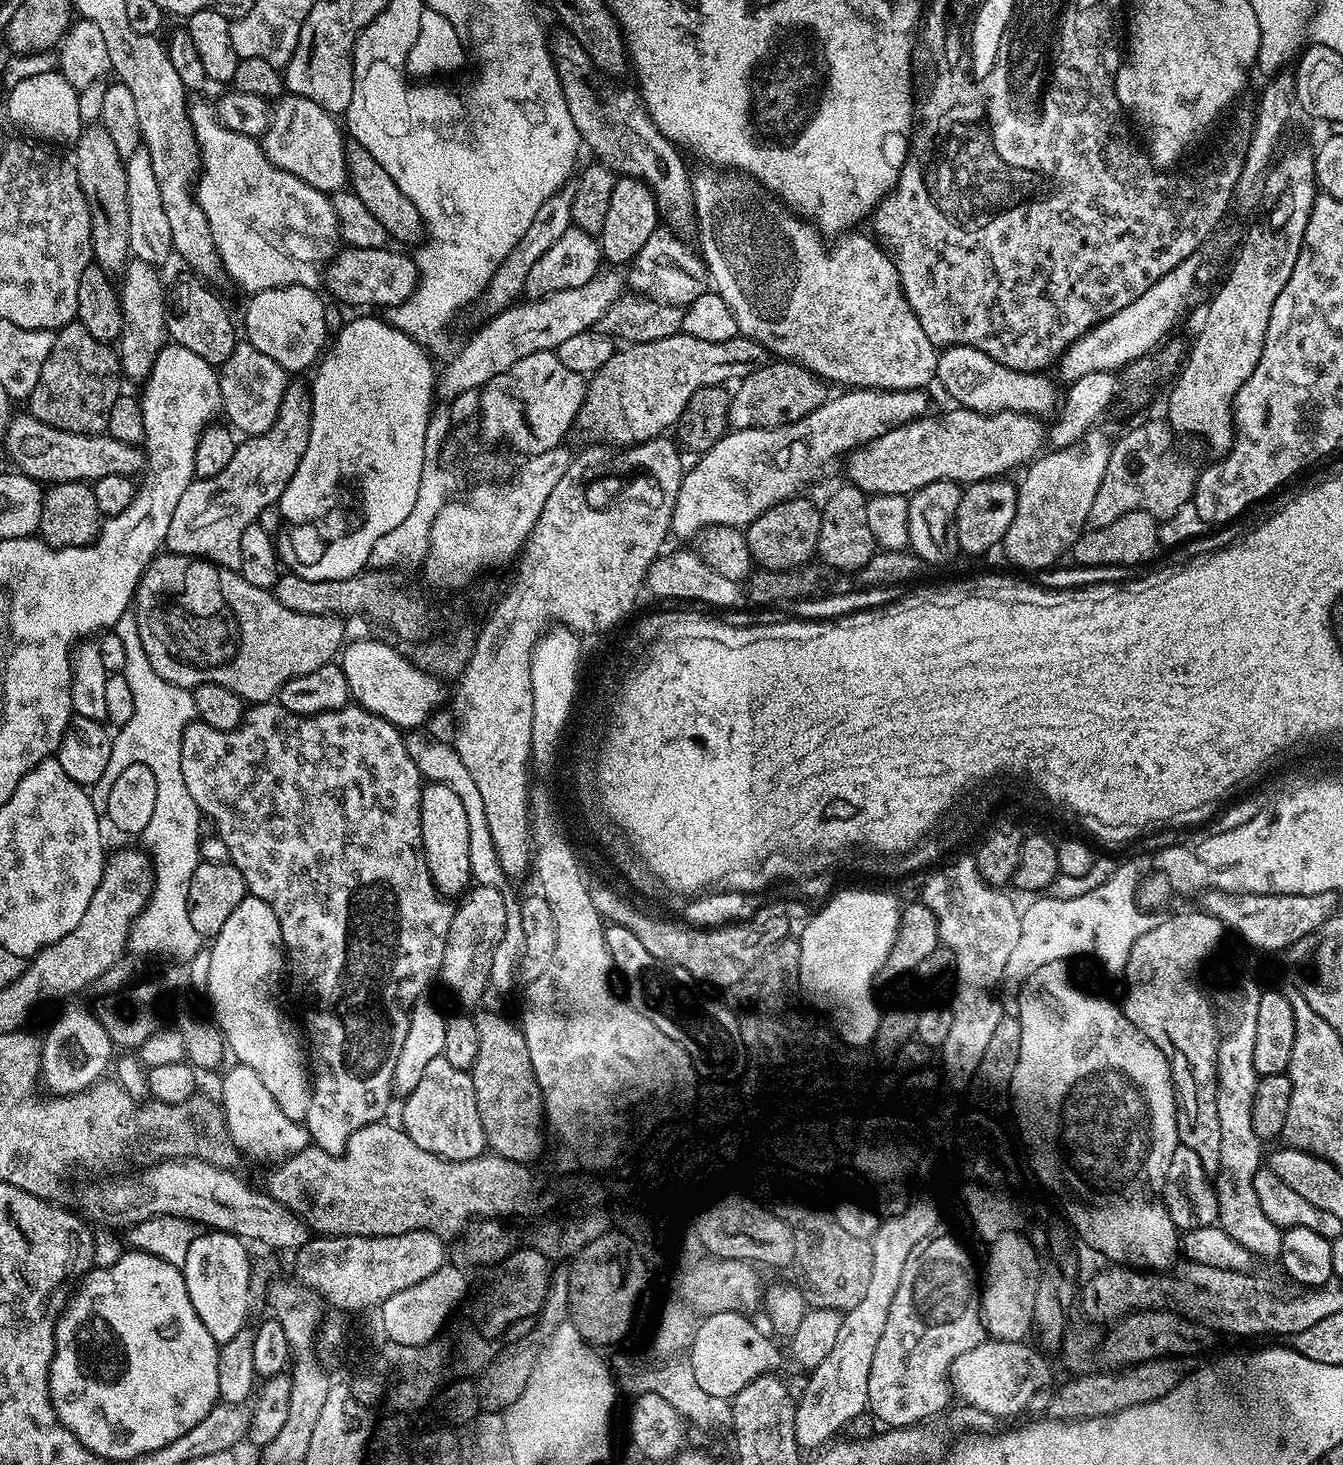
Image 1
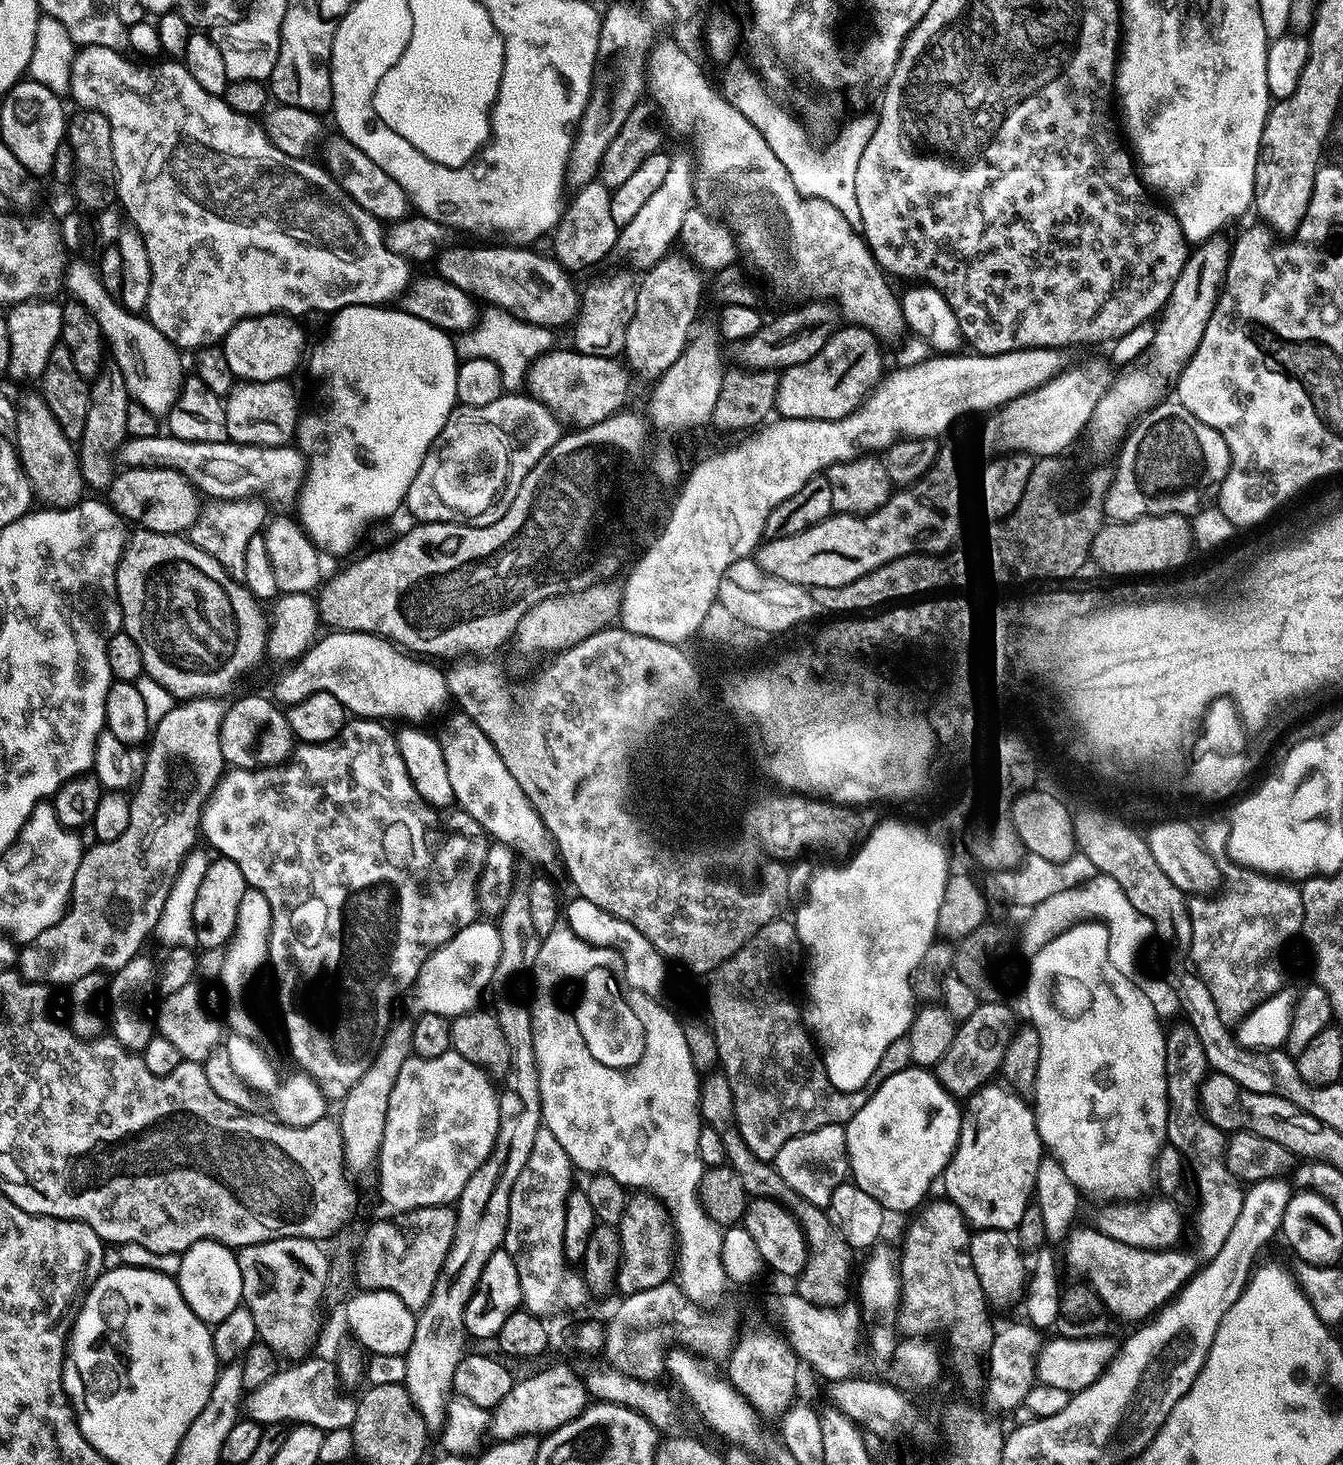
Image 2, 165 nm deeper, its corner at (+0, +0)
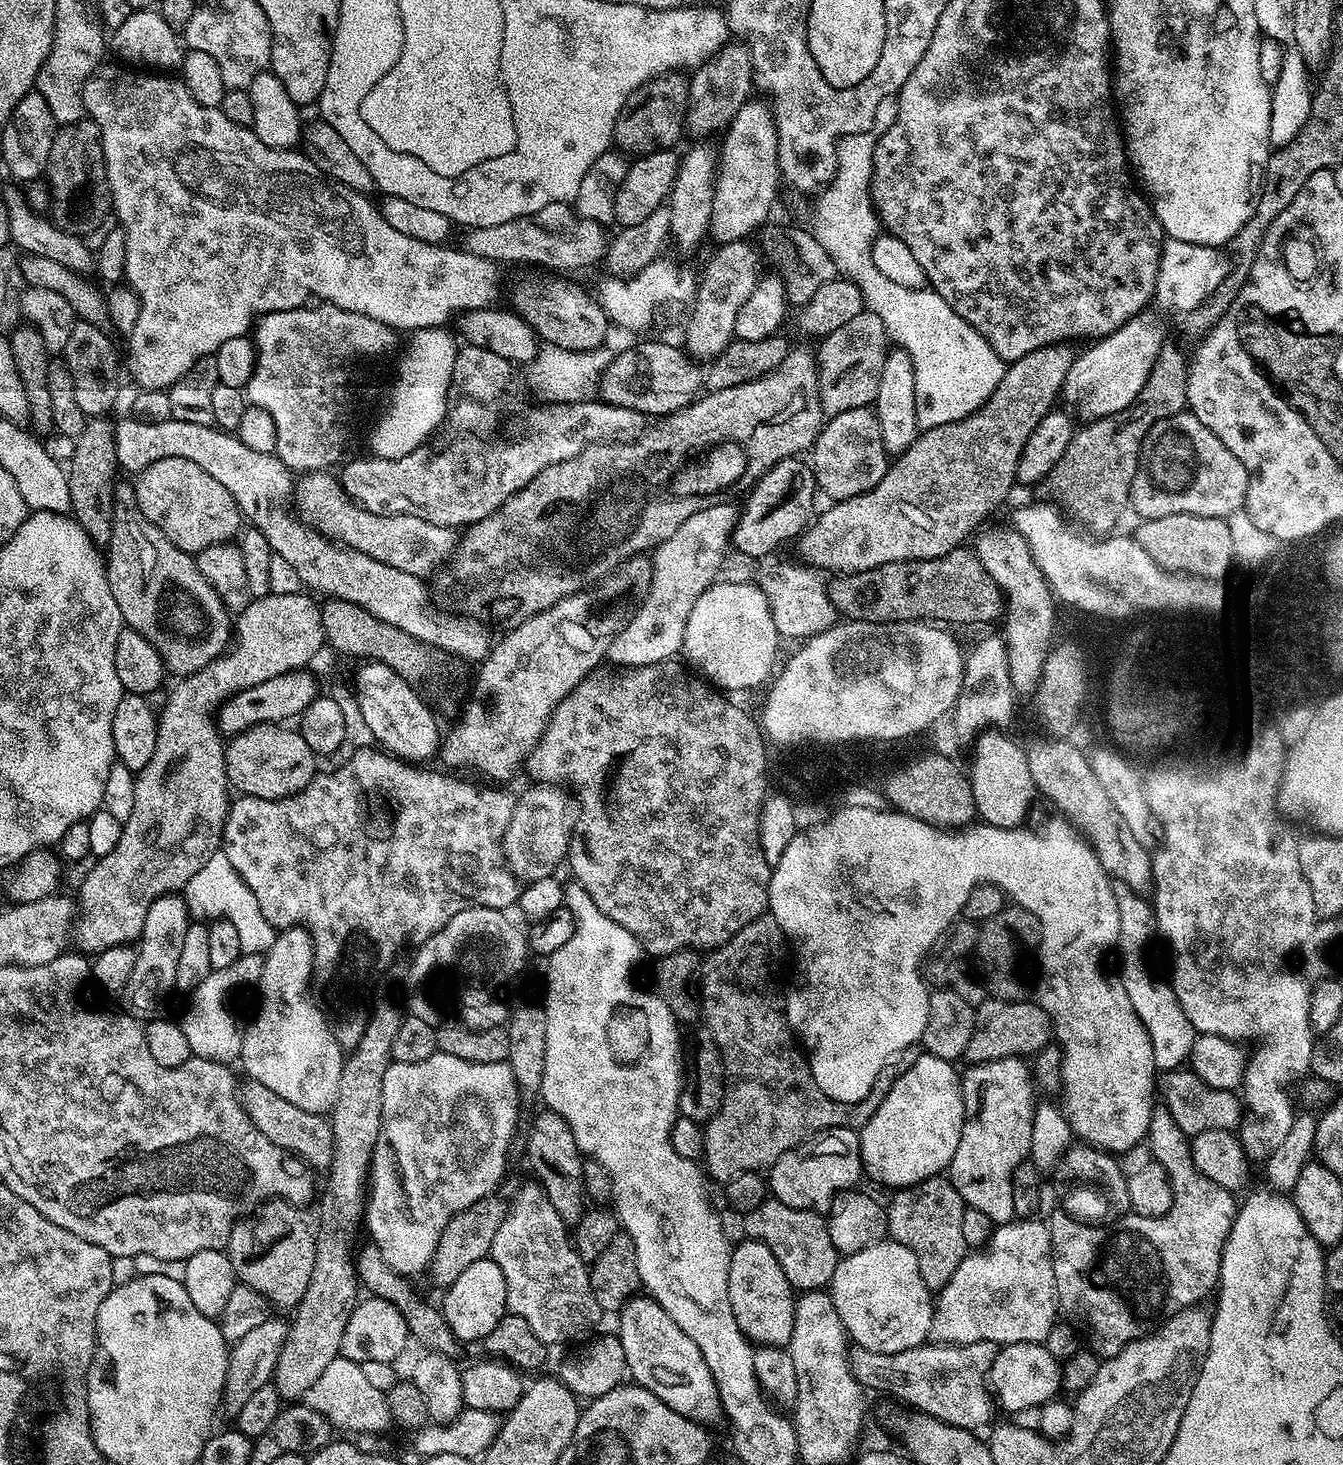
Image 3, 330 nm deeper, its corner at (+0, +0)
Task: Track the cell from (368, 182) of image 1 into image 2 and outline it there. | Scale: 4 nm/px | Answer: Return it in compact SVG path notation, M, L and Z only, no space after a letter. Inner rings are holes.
M456 244L453 248L448 247L441 247L435 257L435 271L446 282L458 286L458 290L462 290L467 296L473 297L477 301L485 300L485 305L498 307L509 312L518 320L524 320L528 324L540 324L551 330L558 330L563 324L568 326L575 321L576 313L580 311L581 293L578 288L576 292L575 286L572 285L573 277L561 268L551 255L543 256L540 252L531 252L533 249L528 246L463 248L462 245Z

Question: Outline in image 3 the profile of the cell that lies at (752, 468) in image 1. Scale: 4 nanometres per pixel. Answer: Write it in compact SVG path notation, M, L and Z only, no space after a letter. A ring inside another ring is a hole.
M732 502L716 504L712 508L692 514L674 530L666 542L651 553L652 581L644 603L636 609L630 622L610 642L607 659L621 664L621 669L644 667L671 661L683 649L683 635L690 610L699 595L717 579L716 571L724 560L724 551L729 551L732 531L738 515L737 505Z

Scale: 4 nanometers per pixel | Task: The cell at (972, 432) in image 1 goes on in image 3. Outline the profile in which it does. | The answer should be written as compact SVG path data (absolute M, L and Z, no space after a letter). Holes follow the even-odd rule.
M1152 310L1139 312L1116 332L1101 336L1089 343L1084 353L1073 359L1066 374L1063 399L1068 399L1088 420L1097 420L1106 414L1118 414L1138 398L1146 378L1158 358L1158 350L1164 345L1166 328Z

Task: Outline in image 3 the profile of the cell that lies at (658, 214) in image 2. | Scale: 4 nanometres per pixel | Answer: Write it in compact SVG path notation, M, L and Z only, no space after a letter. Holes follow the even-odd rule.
M727 42L691 73L688 81L687 131L693 132L696 138L710 138L714 132L727 129L734 114L742 110L753 92L752 59L747 46L743 42Z

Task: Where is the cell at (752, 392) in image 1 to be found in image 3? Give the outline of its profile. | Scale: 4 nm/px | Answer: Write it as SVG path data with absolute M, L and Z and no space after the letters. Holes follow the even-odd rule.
M867 310L859 312L854 314L854 318L850 318L850 322L846 322L846 326L838 326L838 330L823 337L819 344L820 348L815 349L816 373L818 374L820 401L825 413L829 417L834 417L846 410L869 407L878 394L878 378L882 374L884 359L890 351L888 332L882 326L882 320L873 312Z

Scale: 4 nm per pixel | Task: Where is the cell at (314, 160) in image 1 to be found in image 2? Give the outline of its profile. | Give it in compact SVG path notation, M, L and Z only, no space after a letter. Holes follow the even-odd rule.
M333 134L328 141L326 140L323 141L323 144L325 143L323 167L332 175L336 185L341 188L345 196L358 202L358 206L362 206L374 219L381 222L403 220L409 215L408 196L402 190L402 186L398 186L398 182L394 182L394 178L390 178L390 174L382 170L382 166L366 158L366 154L358 150L358 146L354 146L342 135Z

